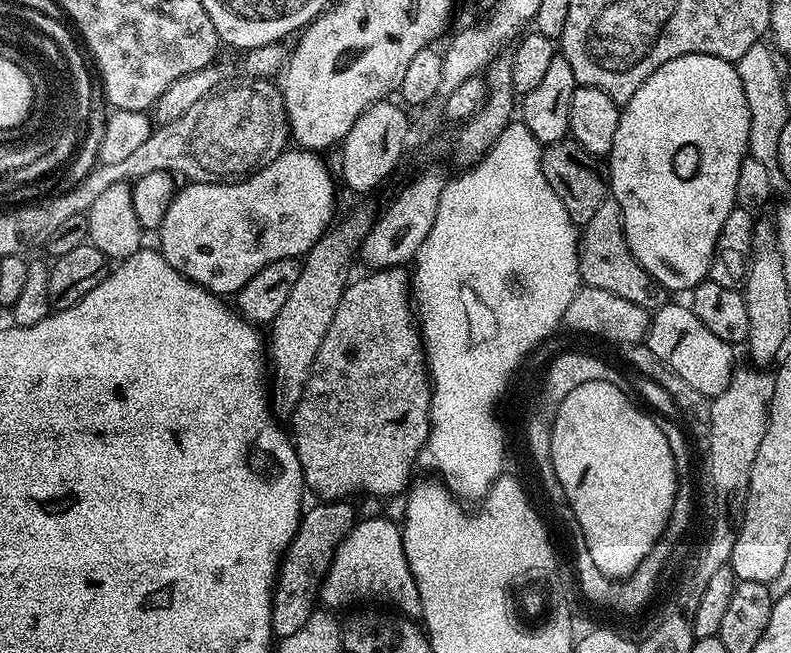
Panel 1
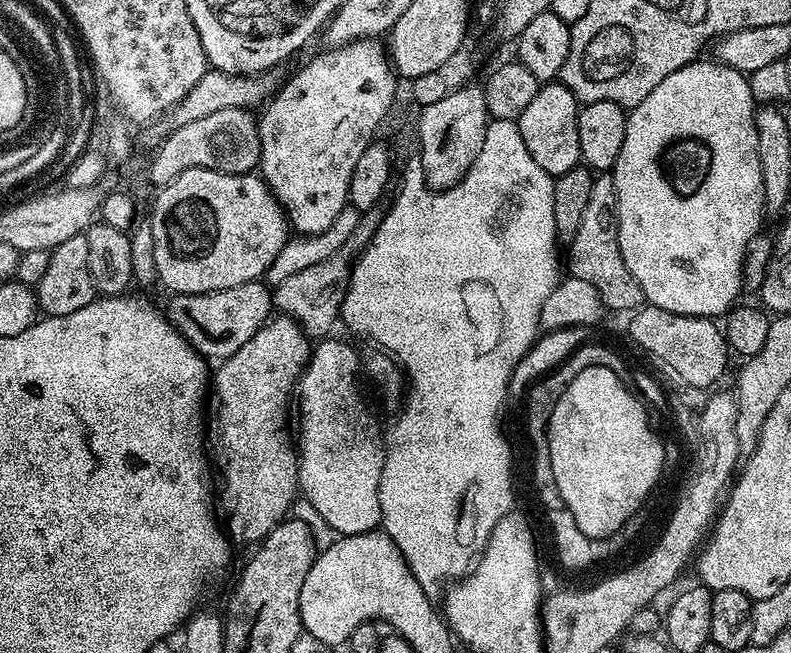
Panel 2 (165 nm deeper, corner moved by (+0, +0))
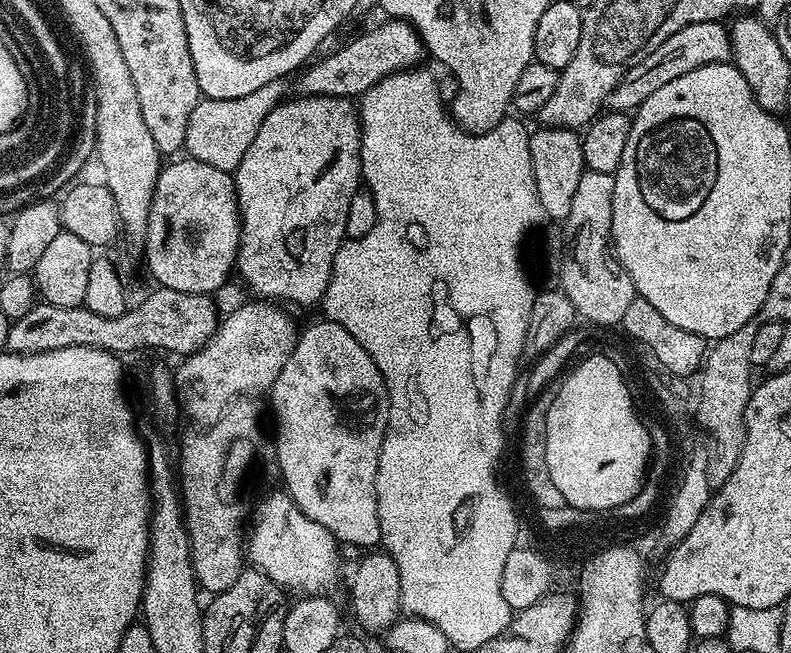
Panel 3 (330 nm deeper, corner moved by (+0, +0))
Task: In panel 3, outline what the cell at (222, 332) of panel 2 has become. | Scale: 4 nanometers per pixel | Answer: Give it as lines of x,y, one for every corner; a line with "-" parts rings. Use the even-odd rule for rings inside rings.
153,287
144,308
129,307
118,318
102,318
86,307
63,308
36,303
30,314
11,321
8,326
7,351
18,354
38,354
46,350
62,350
66,346
105,348
107,352
132,352
145,344
148,348
165,348
176,358
183,358
203,348
219,327
219,317
213,299
182,290

